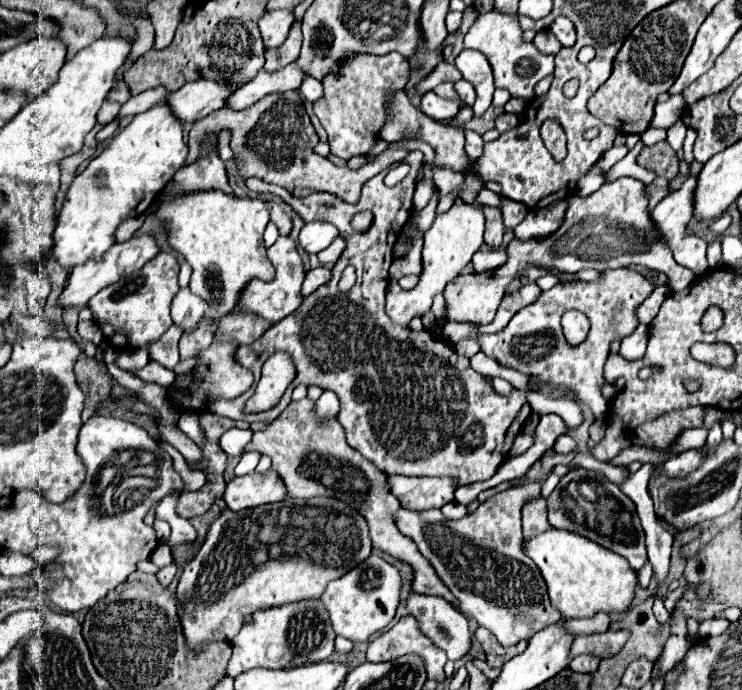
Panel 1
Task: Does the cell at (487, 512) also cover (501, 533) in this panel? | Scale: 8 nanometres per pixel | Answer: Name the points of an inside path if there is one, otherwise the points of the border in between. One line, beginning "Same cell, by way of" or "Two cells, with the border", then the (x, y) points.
Same cell, by way of (492, 524)

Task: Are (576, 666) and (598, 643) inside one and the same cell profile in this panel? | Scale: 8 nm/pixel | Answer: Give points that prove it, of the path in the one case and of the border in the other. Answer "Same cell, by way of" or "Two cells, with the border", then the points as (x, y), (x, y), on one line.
Two cells, with the border (570, 659), (576, 658), (580, 655), (591, 655), (594, 656), (596, 659), (601, 660)

